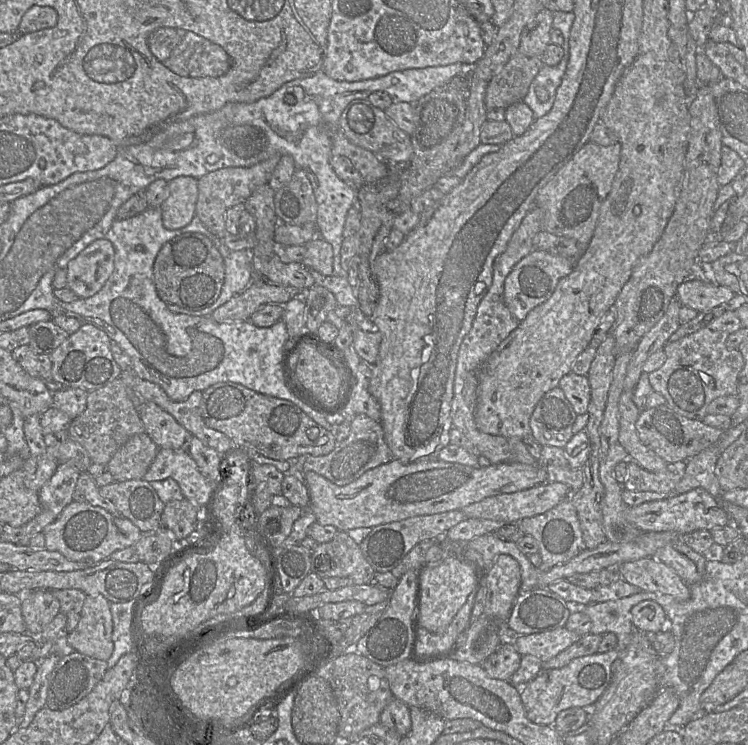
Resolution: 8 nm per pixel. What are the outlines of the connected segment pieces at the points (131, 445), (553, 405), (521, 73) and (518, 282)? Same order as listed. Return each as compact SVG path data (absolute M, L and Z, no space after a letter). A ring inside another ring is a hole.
M146 433L132 436L107 464L115 482L141 480L154 461L157 445Z
M559 386L543 395L530 417L531 433L541 446L563 448L573 436L577 414Z
M517 51L489 82L485 94L487 110L507 109L523 101L543 62Z
M533 249L514 266L505 279L504 301L510 312L517 320L523 321L532 309L550 298L560 279L572 272L575 263L565 257Z

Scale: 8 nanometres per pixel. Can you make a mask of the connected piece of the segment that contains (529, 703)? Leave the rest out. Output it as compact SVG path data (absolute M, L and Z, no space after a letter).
M614 648L604 653L594 653L571 660L561 668L542 670L530 682L520 688L520 697L527 718L536 724L553 726L557 715L566 709L588 709L608 687L612 677L612 664L619 657Z

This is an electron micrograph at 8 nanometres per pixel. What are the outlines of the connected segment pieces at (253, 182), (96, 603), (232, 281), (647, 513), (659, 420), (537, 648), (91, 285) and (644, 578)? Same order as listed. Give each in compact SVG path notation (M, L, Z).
M275 154L267 160L251 167L227 167L208 173L198 180L198 199L196 216L217 238L227 233L225 228L226 212L231 207L245 203L249 196L260 186L268 184L281 155Z
M87 596L76 628L66 635L68 644L86 656L107 661L113 653L113 621L110 602L103 596Z
M231 251L224 260L225 277L223 287L219 297L212 305L203 310L190 311L177 305L166 304L168 309L173 313L192 317L211 316L216 309L245 291L253 282L252 251Z
M694 488L675 497L646 502L626 510L626 519L642 532L690 533L696 530L711 531L730 524L722 502L703 488Z
M667 404L641 411L636 421L640 441L653 450L667 464L687 461L711 445L717 444L723 430L708 426L700 420L679 415Z
M564 626L528 635L512 636L512 642L521 656L532 655L546 662L580 638L579 634Z
M96 240L66 267L67 285L78 298L90 298L105 285L115 268L114 247L109 240Z
M655 557L624 562L615 568L621 578L641 591L671 595L678 601L690 598L690 586L671 567Z

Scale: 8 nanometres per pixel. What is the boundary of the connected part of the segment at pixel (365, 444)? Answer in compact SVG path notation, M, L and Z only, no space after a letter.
M365 414L350 418L350 433L342 442L325 456L307 456L303 473L313 471L338 486L344 486L359 478L366 471L394 459L386 444L380 421L375 421Z

